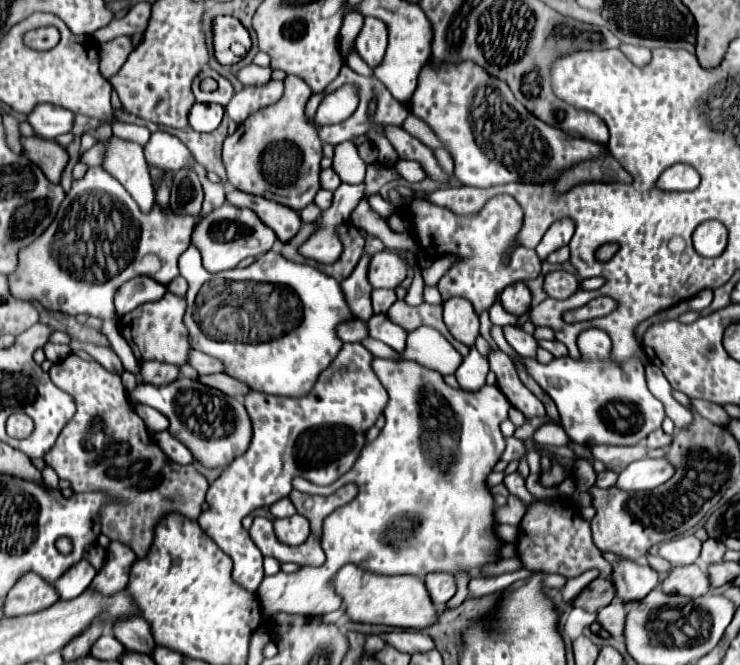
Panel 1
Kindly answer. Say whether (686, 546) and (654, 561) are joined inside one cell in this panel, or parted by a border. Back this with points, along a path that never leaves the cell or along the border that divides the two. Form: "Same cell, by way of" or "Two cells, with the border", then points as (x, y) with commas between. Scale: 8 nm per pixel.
Two cells, with the border (656, 552), (663, 559), (669, 561), (669, 563), (671, 563), (671, 565), (673, 565), (674, 568)

